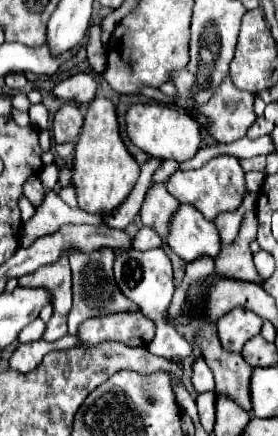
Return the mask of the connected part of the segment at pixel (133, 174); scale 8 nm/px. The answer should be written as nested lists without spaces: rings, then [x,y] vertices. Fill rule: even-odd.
[[[95,98],[87,106],[83,130],[75,144],[71,170],[73,170],[73,186],[77,192],[77,202],[79,202],[79,208],[85,212],[111,214],[131,194],[139,178],[139,164],[127,152],[119,136],[115,106],[111,104],[111,100]]]

